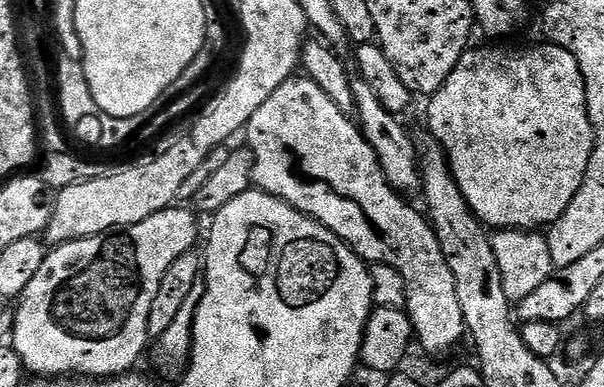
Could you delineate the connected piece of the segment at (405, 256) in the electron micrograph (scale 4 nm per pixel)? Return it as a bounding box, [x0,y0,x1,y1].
[247,77,467,355]

